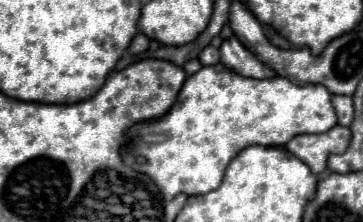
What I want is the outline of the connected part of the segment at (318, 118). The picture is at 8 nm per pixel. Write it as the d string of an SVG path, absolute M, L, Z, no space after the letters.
M214 64L204 66L186 78L174 106L164 116L138 122L126 130L124 162L130 168L150 176L166 200L172 200L182 192L186 196L202 196L220 186L228 162L246 146L284 146L288 140L292 140L292 136L320 134L328 132L332 126L336 126L336 112L332 106L332 94L324 86L296 86L282 76L270 80L254 80L232 72L224 64Z

